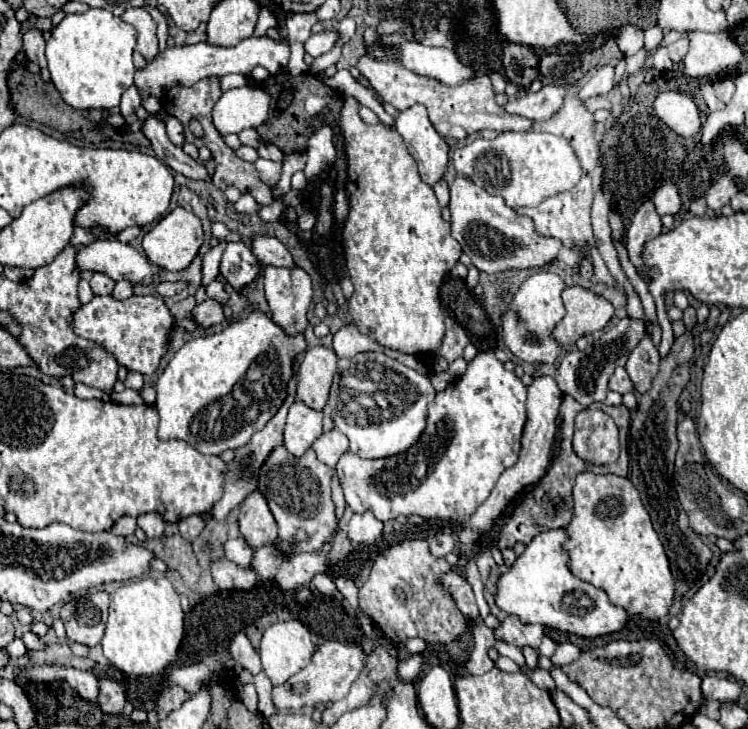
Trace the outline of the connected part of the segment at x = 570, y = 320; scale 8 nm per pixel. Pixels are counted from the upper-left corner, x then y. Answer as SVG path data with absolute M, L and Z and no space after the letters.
M583 286L565 288L563 302L567 314L559 326L555 326L555 338L561 344L575 344L581 336L603 330L615 312L609 300Z

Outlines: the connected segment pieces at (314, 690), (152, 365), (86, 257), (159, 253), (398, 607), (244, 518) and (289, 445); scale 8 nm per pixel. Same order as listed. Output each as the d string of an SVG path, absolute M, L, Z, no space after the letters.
M329 640L321 646L317 646L311 662L303 670L293 674L285 684L273 686L273 692L271 692L273 704L279 710L299 710L303 706L315 706L321 702L335 702L349 692L353 680L365 668L365 660L367 660L367 654L363 652L361 646Z
M93 296L91 302L81 304L71 316L71 328L77 336L91 340L97 346L103 346L109 354L115 356L119 366L127 368L127 372L139 372L139 374L153 374L159 368L159 362L169 348L167 336L173 330L173 322L175 322L173 314L165 306L165 302L157 296L131 296L127 300L115 300L113 296Z
M117 238L93 240L77 252L79 270L103 272L113 280L129 280L133 284L149 284L153 276L151 262L141 256L133 246L119 242Z
M175 208L173 212L169 212L167 216L163 216L143 238L143 250L147 254L147 258L161 266L167 268L171 272L179 272L183 268L187 268L193 258L197 256L199 248L205 242L205 234L203 234L203 226L201 220L187 208Z
M421 538L389 546L375 558L367 582L359 588L359 608L395 642L419 636L429 644L447 644L467 630L465 616L435 582L447 570L445 558L435 558Z
M253 492L243 500L239 512L239 530L251 548L275 544L277 524L263 494Z
M297 400L291 408L289 408L289 416L287 416L287 424L285 424L285 448L293 454L293 456L303 456L305 450L311 446L311 442L315 438L319 438L321 430L321 420L323 420L323 412L321 410L313 410L309 408L305 402Z

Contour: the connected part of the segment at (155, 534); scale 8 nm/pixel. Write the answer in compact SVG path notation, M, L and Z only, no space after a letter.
M141 514L137 518L137 526L147 534L147 538L159 538L163 534L165 522L159 518L159 514Z

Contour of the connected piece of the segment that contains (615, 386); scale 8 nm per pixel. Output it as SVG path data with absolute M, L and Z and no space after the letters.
M615 368L611 380L609 380L609 390L613 392L619 392L619 394L627 394L627 392L633 392L633 382L629 380L625 368Z

